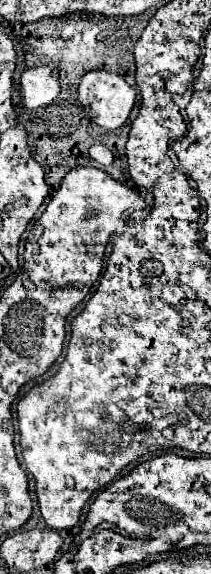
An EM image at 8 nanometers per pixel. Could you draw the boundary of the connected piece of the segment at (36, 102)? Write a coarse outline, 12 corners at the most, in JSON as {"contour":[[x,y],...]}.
{"contour":[[53,67],[25,69],[21,105],[39,109],[59,95]]}

